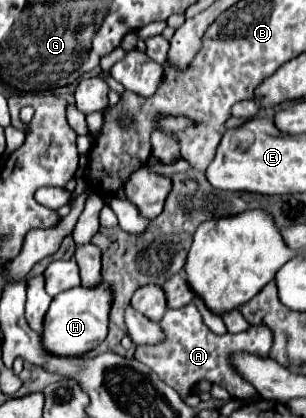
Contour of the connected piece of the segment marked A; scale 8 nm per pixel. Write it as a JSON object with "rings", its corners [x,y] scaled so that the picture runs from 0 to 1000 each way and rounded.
{"rings":[[[621,725],[595,739],[549,739],[542,754],[529,758],[523,778],[542,797],[542,816],[523,825],[503,825],[503,830],[458,825],[444,835],[444,859],[471,873],[490,873],[490,883],[503,883],[529,911],[542,911],[556,926],[569,926],[582,940],[595,940],[595,950],[621,945],[627,926],[654,907],[680,907],[693,916],[739,921],[739,935],[765,955],[797,955],[797,950],[837,945],[837,931],[810,911],[797,911],[752,873],[752,849],[765,840],[824,840],[850,854],[876,854],[876,840],[889,830],[889,792],[882,787],[850,778],[850,782],[810,782],[810,792],[778,797],[778,801],[758,801],[758,797],[699,801],[667,778],[660,754],[634,725]]]}

